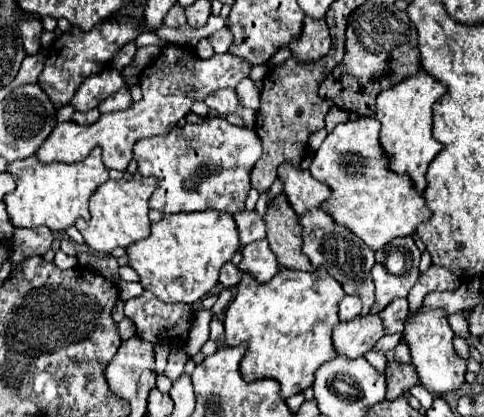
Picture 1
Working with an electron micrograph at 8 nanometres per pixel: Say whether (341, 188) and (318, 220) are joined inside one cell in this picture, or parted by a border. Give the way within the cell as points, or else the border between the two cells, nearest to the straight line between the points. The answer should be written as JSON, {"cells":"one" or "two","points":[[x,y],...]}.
{"cells":"two","points":[[320,208],[339,226],[350,230],[363,241],[363,244],[366,244],[375,252]]}

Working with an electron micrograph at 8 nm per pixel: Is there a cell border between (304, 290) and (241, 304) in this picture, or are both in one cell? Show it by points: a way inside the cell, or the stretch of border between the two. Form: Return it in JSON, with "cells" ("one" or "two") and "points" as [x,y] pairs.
{"cells":"one","points":[[310,300],[284,311],[259,316]]}

